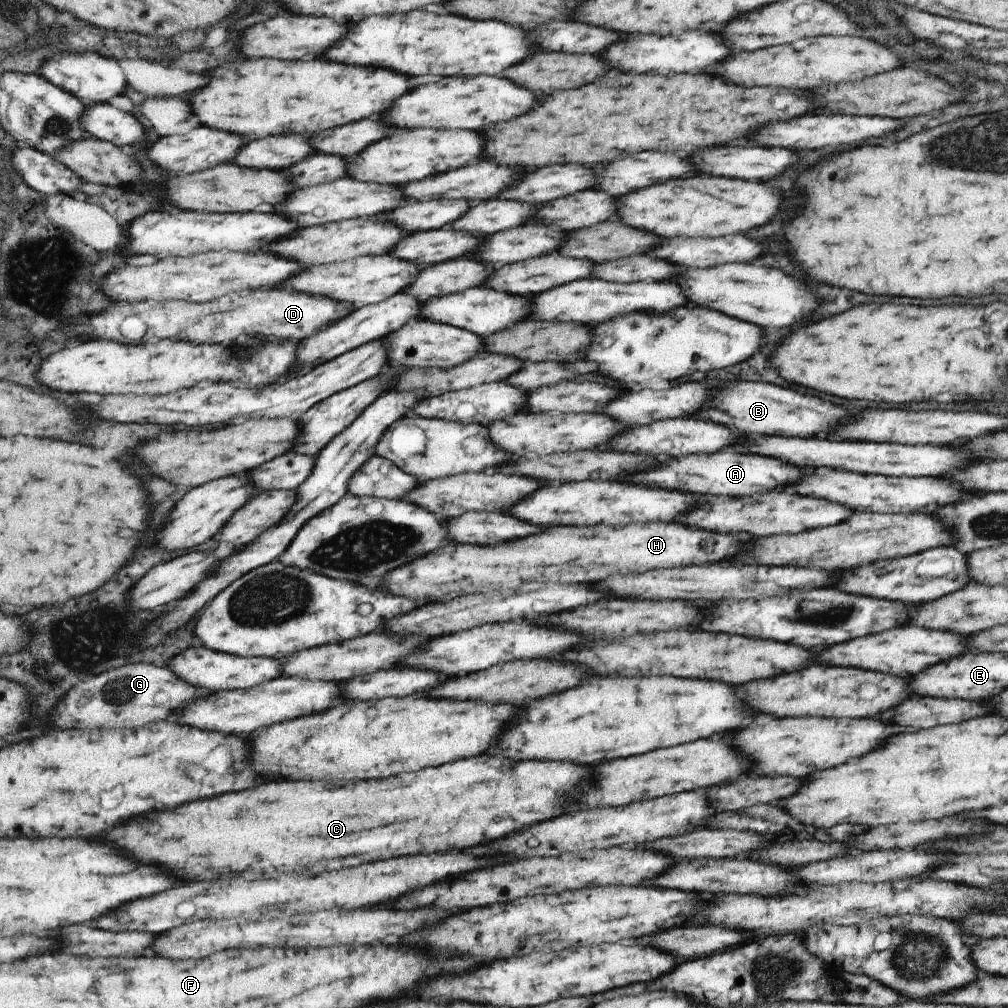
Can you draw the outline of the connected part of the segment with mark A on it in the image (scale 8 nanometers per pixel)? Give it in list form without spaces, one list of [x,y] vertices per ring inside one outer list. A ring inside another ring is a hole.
[[[721,450],[715,454],[689,454],[685,458],[667,458],[663,466],[649,472],[629,476],[629,480],[647,486],[661,486],[671,490],[685,490],[691,494],[713,494],[713,496],[747,496],[763,494],[775,488],[785,488],[799,482],[803,470],[779,462],[777,458],[763,458],[757,454],[737,454],[735,450]]]

